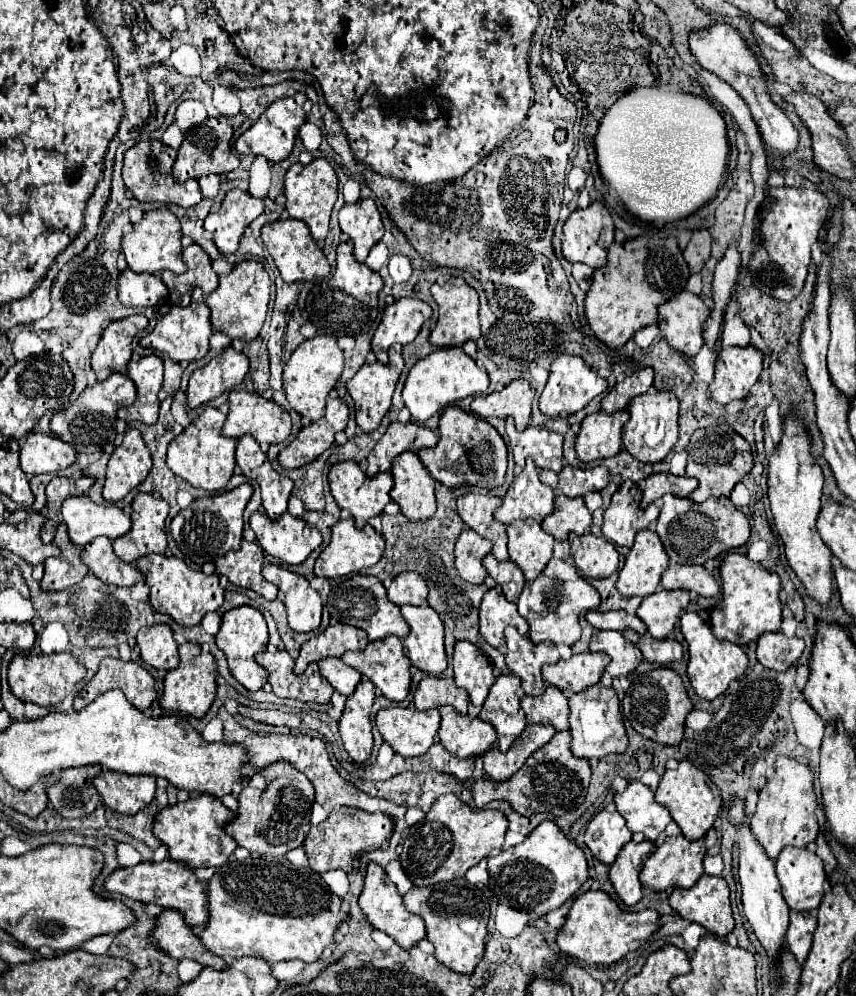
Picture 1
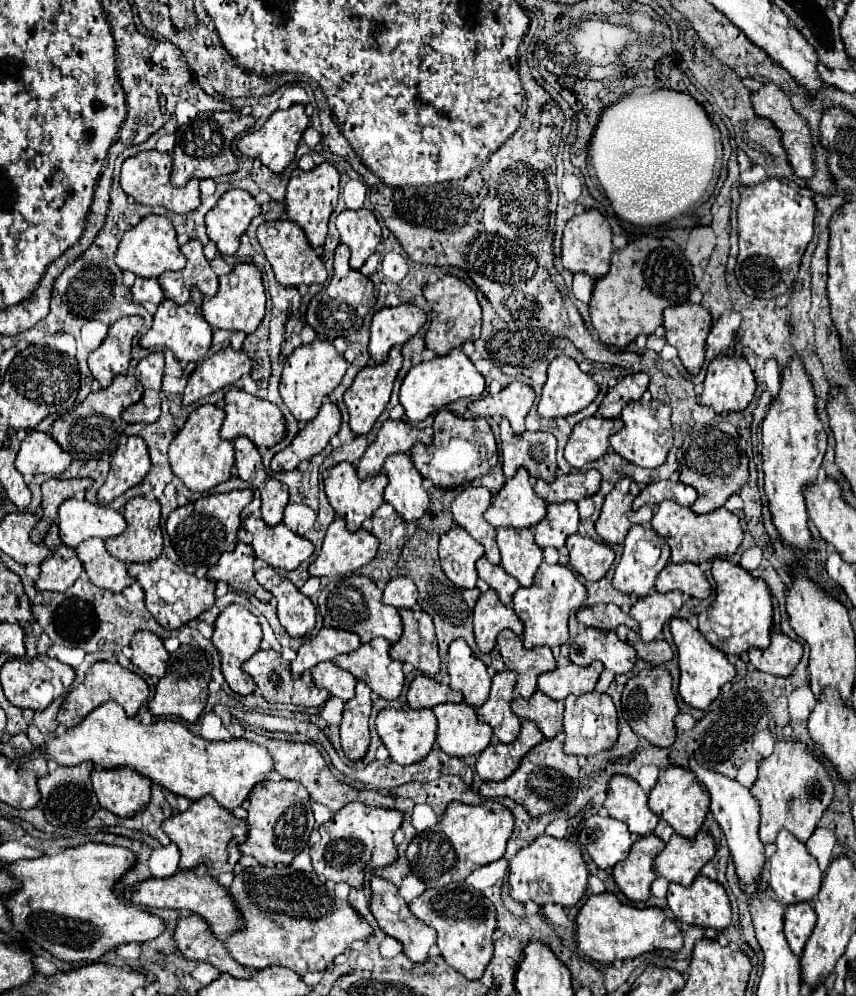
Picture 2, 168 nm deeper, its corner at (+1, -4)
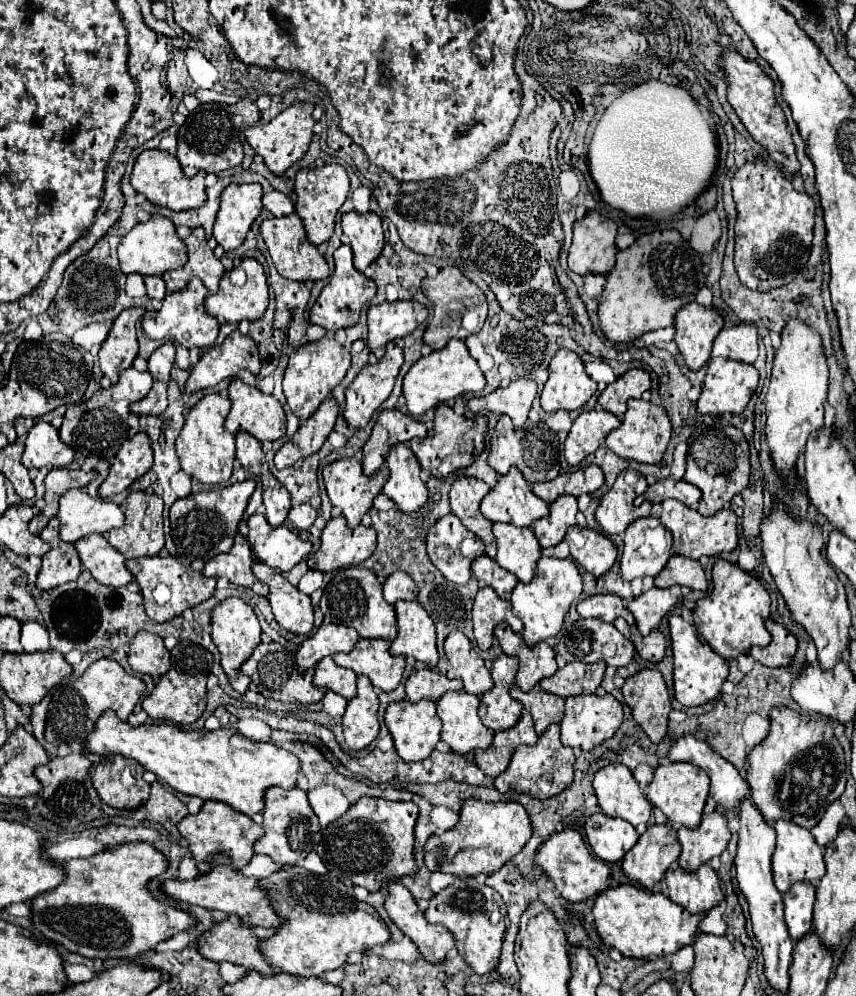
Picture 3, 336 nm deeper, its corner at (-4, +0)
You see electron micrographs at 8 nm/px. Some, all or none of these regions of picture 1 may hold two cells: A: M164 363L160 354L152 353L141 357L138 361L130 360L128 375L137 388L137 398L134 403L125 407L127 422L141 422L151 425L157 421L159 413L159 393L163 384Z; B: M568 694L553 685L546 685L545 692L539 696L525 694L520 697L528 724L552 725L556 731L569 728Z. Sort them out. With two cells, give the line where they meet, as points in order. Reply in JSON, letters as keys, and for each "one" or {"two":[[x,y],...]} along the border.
{"A":"one","B":"one"}

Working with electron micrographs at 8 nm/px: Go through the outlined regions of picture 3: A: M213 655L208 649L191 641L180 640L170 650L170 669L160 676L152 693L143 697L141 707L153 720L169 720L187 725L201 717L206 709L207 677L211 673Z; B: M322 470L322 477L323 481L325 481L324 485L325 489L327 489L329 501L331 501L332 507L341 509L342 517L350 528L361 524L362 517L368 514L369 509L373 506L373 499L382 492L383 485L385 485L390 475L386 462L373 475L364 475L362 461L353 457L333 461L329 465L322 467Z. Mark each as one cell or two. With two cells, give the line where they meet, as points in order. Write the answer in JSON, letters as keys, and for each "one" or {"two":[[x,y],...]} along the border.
{"A":"one","B":"one"}

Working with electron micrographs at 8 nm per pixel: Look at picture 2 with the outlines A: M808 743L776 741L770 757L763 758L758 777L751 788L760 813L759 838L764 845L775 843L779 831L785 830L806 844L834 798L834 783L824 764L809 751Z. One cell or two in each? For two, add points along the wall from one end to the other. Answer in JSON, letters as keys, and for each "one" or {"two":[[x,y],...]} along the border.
{"A":"one"}

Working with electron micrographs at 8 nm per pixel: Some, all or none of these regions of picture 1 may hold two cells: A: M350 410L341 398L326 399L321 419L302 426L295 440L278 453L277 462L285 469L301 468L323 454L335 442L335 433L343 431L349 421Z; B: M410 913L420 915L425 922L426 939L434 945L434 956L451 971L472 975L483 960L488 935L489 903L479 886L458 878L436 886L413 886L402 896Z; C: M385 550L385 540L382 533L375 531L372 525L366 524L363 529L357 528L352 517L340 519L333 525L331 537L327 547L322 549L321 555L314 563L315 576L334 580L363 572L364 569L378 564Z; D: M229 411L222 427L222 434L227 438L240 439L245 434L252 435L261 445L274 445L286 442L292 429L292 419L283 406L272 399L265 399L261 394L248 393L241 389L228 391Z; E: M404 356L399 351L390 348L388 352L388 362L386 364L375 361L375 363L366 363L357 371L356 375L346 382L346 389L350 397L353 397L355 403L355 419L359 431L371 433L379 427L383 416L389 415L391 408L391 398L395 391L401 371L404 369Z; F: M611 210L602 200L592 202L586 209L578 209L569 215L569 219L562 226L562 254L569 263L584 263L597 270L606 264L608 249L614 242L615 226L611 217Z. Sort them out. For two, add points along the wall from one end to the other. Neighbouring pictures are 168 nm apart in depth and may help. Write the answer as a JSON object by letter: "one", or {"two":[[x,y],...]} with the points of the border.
{"A":"one","B":"one","C":"one","D":"one","E":"one","F":"one"}

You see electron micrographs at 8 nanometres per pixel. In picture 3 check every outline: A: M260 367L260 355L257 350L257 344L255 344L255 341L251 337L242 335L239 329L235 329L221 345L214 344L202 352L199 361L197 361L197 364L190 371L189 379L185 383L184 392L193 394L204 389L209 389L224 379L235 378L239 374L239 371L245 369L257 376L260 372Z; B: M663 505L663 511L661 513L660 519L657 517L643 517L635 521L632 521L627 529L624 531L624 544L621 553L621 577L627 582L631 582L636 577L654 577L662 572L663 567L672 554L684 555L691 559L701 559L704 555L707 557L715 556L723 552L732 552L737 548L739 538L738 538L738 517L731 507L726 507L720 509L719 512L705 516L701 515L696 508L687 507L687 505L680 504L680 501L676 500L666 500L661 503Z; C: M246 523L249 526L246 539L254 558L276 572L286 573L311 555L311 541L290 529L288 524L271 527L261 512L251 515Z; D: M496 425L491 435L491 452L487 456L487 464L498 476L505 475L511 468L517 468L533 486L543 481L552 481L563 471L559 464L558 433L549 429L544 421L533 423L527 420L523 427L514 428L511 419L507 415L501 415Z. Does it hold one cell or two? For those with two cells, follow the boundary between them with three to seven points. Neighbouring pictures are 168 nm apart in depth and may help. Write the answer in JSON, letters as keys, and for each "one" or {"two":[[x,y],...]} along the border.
{"A":"one","B":{"two":[[660,519],[660,522],[672,537],[671,550],[673,552]]},"C":"one","D":"one"}

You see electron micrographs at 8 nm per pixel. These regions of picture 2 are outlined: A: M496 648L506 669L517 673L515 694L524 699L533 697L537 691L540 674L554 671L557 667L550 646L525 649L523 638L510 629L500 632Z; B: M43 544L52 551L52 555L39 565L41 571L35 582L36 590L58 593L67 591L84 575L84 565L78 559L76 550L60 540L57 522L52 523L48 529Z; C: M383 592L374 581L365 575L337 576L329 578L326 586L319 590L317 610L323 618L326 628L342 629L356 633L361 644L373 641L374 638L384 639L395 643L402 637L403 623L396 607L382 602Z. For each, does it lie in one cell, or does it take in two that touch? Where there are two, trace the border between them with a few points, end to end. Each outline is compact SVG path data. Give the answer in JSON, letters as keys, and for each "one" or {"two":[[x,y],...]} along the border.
{"A":"one","B":"one","C":"one"}

